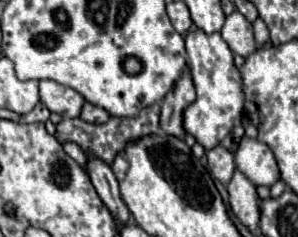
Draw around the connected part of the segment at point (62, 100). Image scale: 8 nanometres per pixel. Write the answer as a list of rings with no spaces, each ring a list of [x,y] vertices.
[[[40,81],[40,101],[52,113],[60,113],[64,119],[78,117],[82,105],[86,103],[86,99],[78,91],[66,85],[58,85],[56,81]]]

